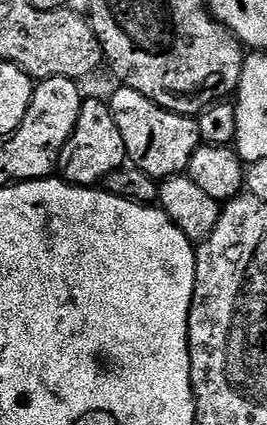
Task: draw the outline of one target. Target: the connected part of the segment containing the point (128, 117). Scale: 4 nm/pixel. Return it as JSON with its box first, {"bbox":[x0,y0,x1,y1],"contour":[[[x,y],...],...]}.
{"bbox":[108,86,202,182],"contour":[[[118,86],[115,89],[108,96],[108,103],[112,118],[116,118],[120,138],[124,138],[127,161],[159,182],[170,176],[183,175],[190,167],[192,154],[202,144],[197,119],[164,110],[156,102],[144,98],[144,94],[136,94],[136,90],[131,88]]]}

